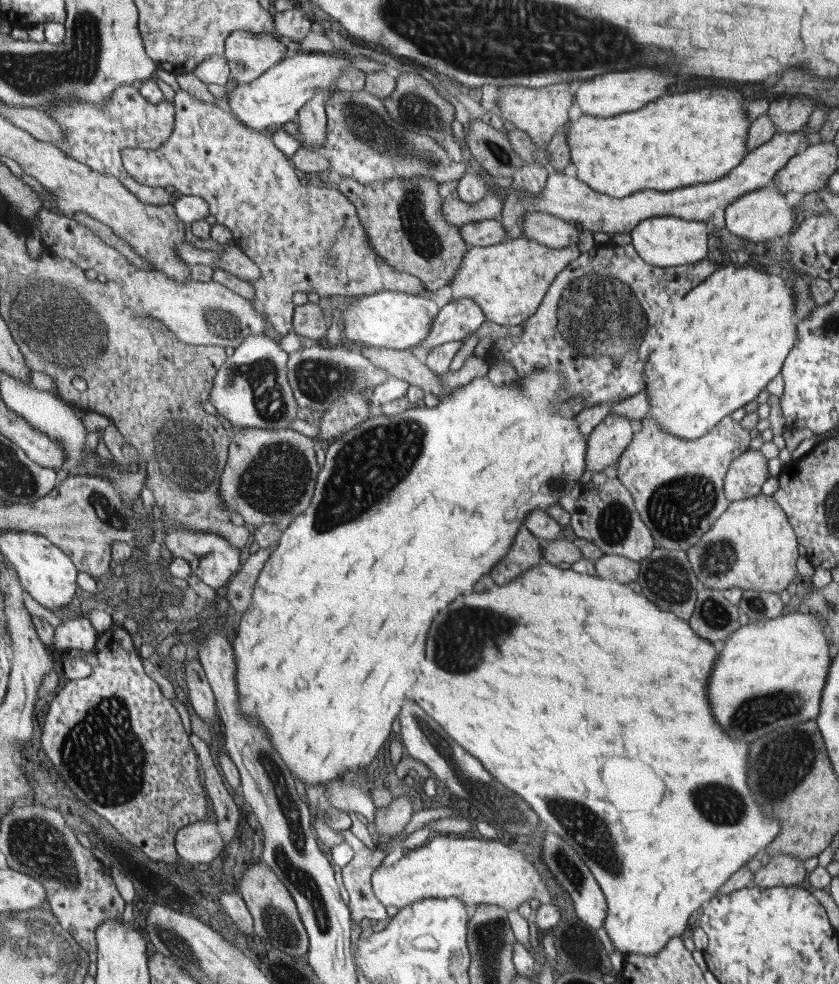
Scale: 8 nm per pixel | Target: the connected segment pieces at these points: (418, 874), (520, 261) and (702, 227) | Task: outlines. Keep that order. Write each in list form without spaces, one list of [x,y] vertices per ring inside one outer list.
[[[437,834],[424,836],[406,845],[404,855],[400,860],[390,866],[380,865],[374,869],[372,877],[372,892],[374,896],[386,906],[404,908],[424,898],[460,898],[462,902],[470,905],[482,903],[498,905],[507,911],[518,910],[523,902],[530,902],[536,898],[540,904],[552,903],[553,897],[546,883],[542,880],[533,863],[516,846],[506,846],[486,838],[454,838],[450,835]]]
[[[522,237],[488,247],[471,246],[462,258],[458,273],[450,279],[452,300],[472,298],[478,302],[487,320],[503,327],[520,325],[536,314],[558,273],[578,257],[581,253],[577,243],[554,249]]]
[[[674,215],[654,216],[640,221],[629,233],[632,237],[631,246],[652,266],[687,266],[708,257],[709,228],[706,222],[678,218]]]

